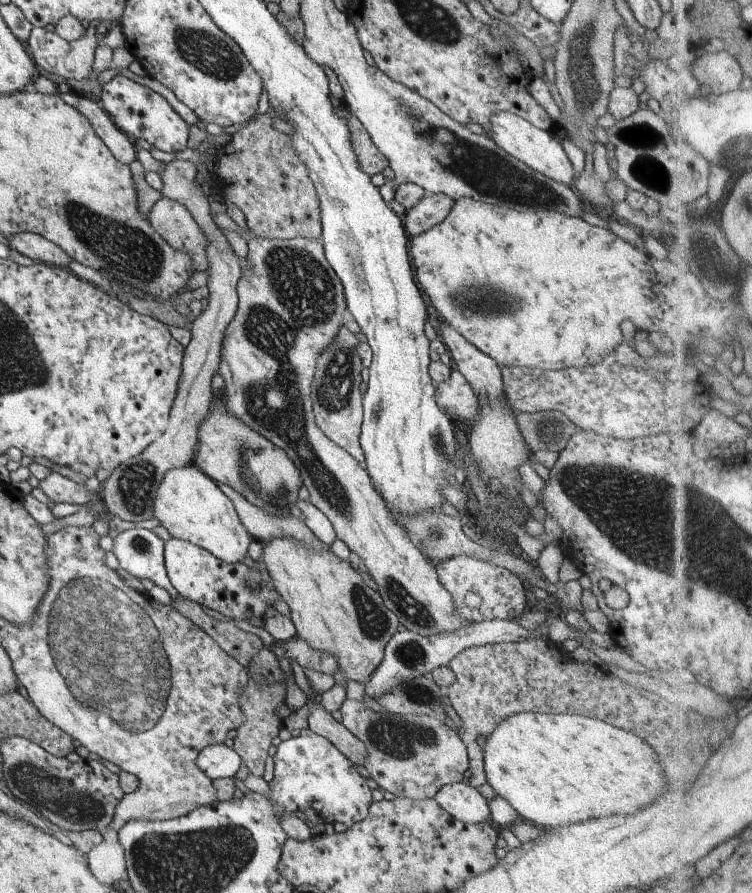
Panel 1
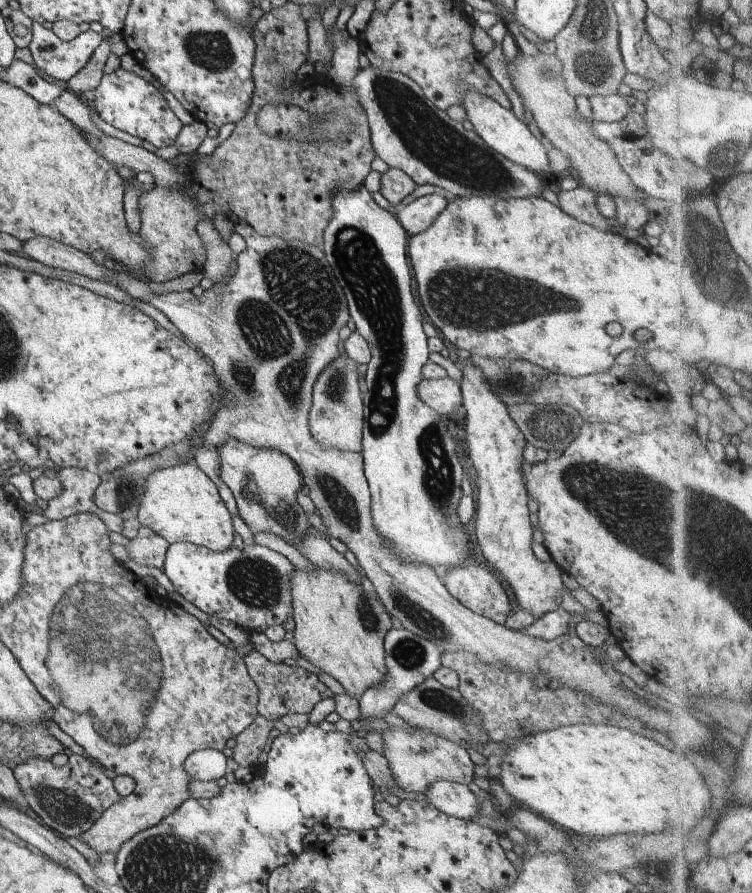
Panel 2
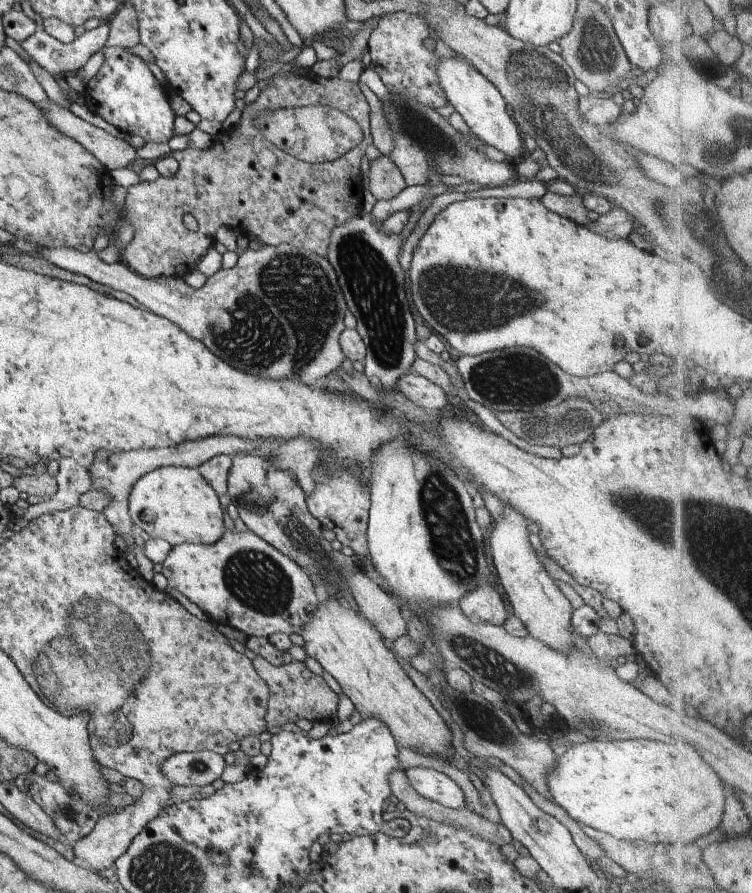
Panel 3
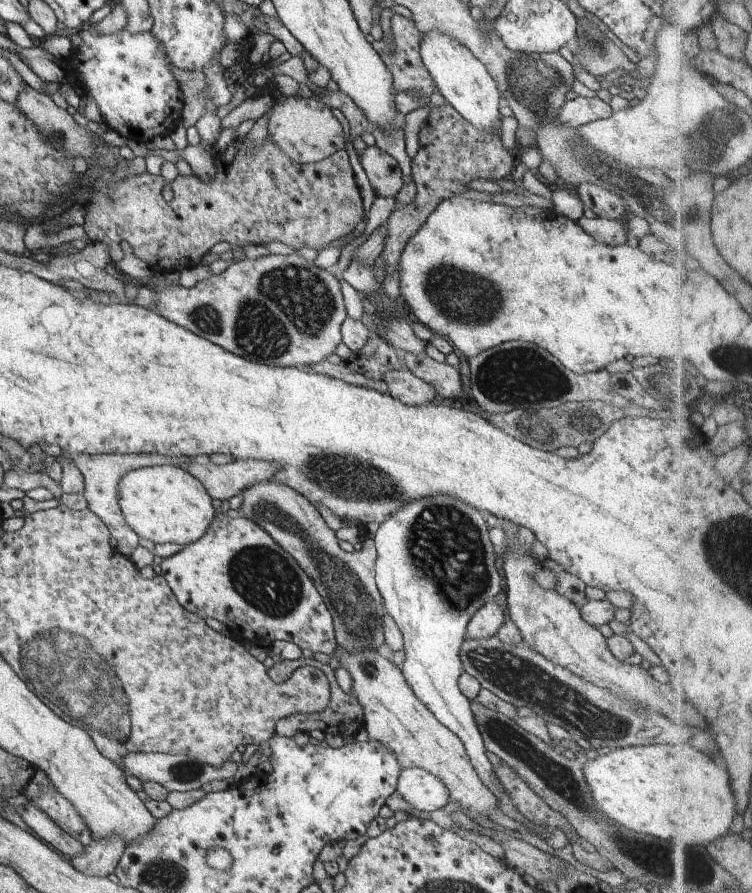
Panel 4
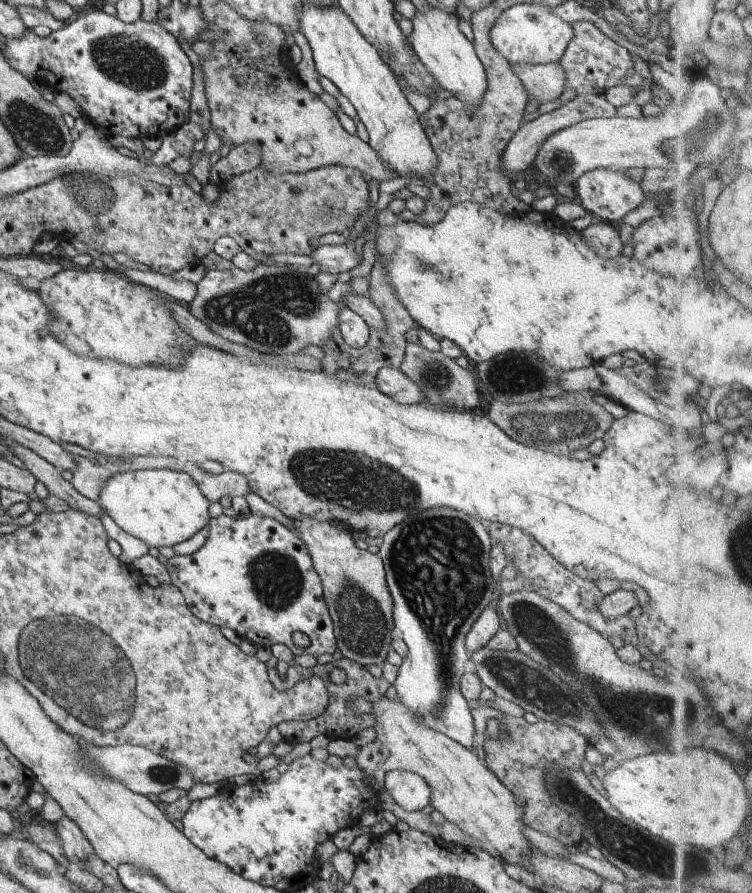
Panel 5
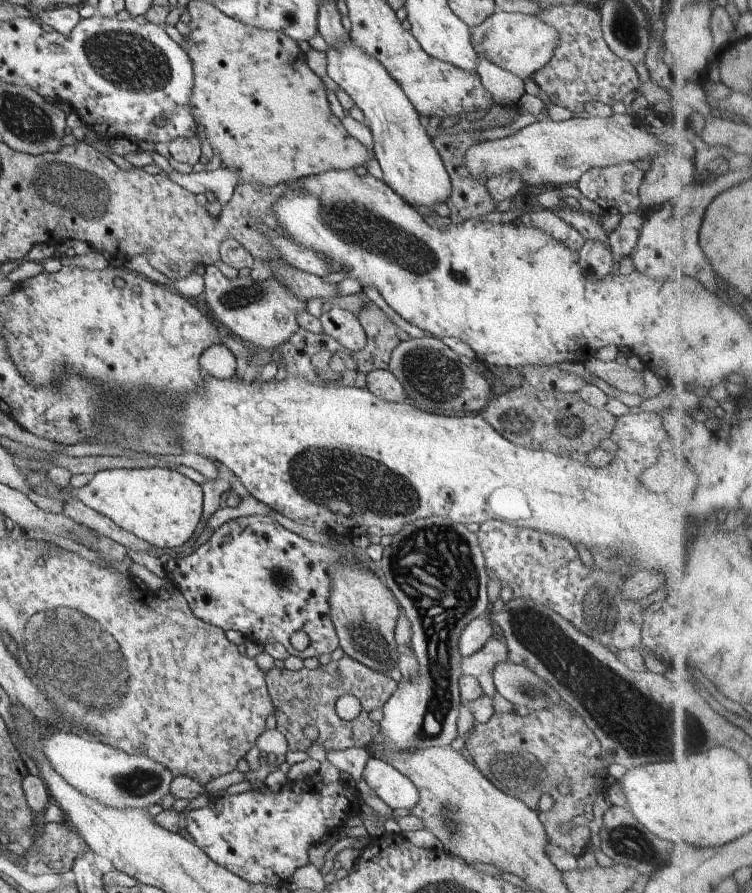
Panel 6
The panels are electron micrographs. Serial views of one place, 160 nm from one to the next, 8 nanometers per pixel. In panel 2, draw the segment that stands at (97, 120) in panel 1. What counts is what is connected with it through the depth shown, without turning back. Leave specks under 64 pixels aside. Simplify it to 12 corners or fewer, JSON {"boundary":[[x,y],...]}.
{"boundary":[[62,89],[56,110],[85,135],[101,137],[85,106],[74,93]]}

